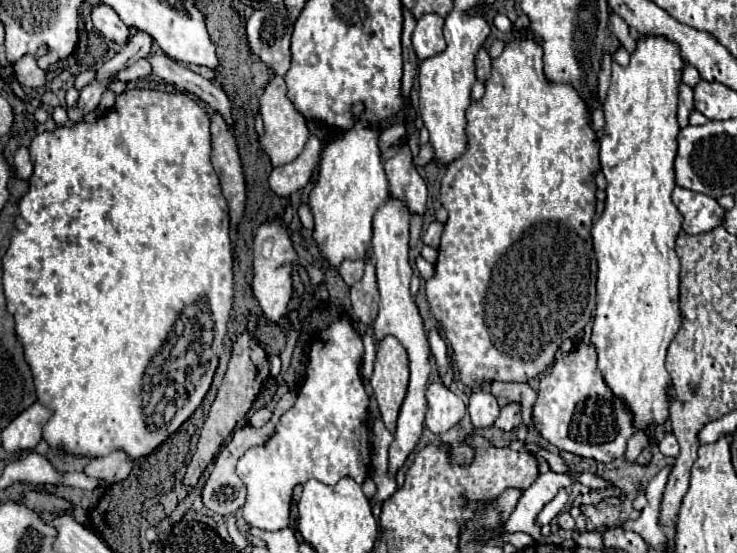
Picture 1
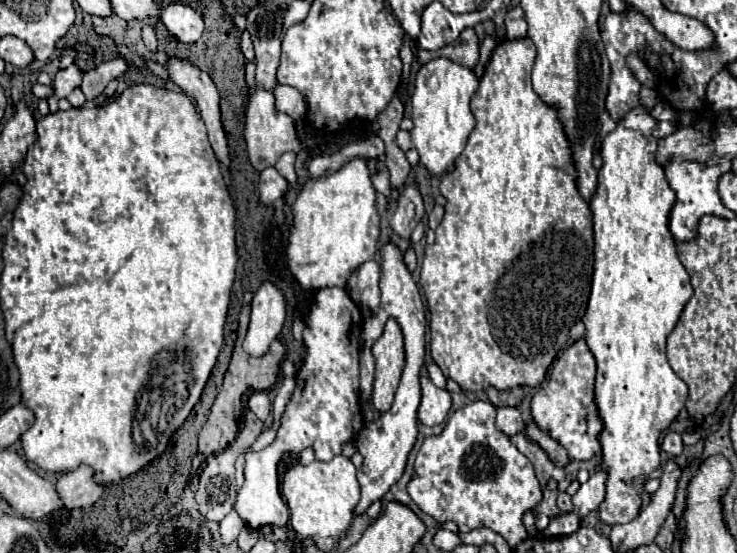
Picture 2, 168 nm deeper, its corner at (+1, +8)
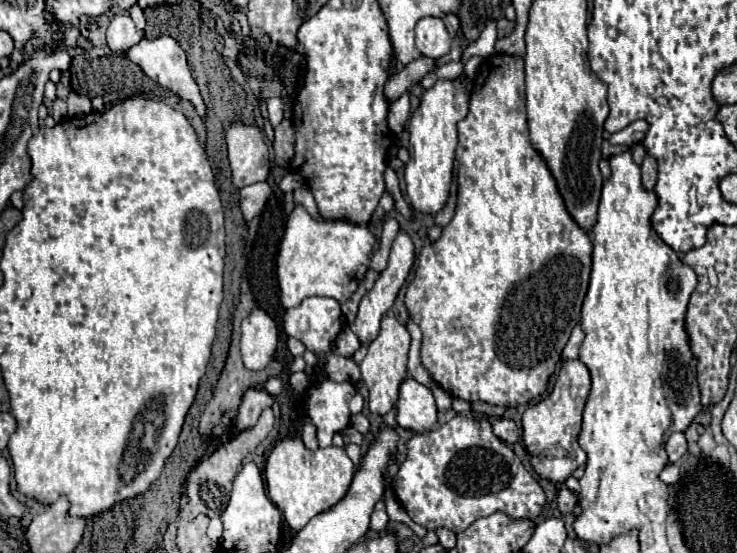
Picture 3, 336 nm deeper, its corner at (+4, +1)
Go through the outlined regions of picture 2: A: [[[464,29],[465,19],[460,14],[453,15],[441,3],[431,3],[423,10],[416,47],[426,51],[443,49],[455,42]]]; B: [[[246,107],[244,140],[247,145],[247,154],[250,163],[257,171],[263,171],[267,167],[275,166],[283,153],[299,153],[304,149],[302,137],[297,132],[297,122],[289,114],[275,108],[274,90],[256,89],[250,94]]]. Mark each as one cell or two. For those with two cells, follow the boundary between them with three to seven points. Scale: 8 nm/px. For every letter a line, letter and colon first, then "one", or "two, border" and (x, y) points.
A: one
B: one

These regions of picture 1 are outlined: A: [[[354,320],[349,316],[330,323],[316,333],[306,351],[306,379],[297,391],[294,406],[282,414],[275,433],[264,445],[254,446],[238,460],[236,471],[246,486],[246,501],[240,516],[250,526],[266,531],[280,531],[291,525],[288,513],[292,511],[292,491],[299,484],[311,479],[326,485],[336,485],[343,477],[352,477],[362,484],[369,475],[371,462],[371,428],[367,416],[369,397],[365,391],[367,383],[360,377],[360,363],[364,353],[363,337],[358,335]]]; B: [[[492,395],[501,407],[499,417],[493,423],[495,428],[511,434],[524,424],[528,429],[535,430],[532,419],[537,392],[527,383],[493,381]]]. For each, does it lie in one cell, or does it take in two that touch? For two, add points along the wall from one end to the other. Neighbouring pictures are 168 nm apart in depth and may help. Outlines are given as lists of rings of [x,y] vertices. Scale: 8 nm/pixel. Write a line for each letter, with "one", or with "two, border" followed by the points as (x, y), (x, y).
A: one
B: two, border (501, 408), (506, 403), (515, 402), (519, 406), (523, 423)

